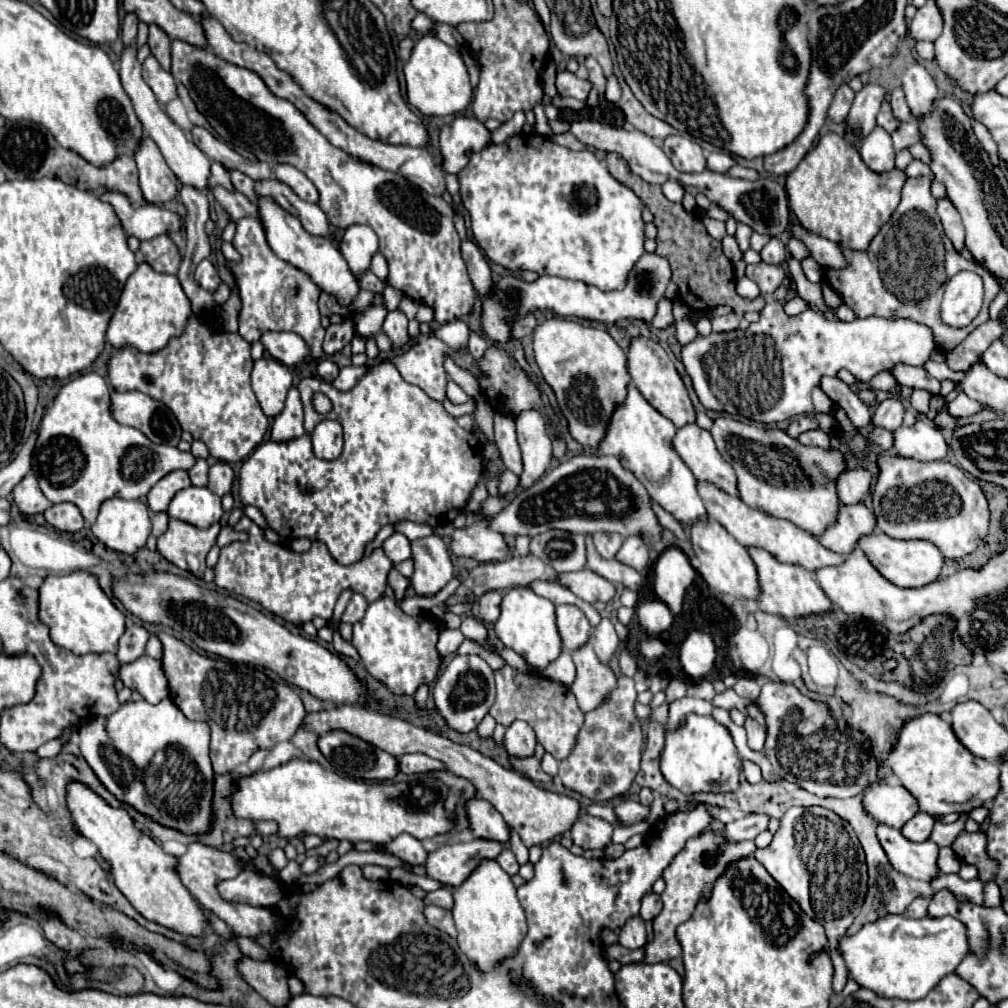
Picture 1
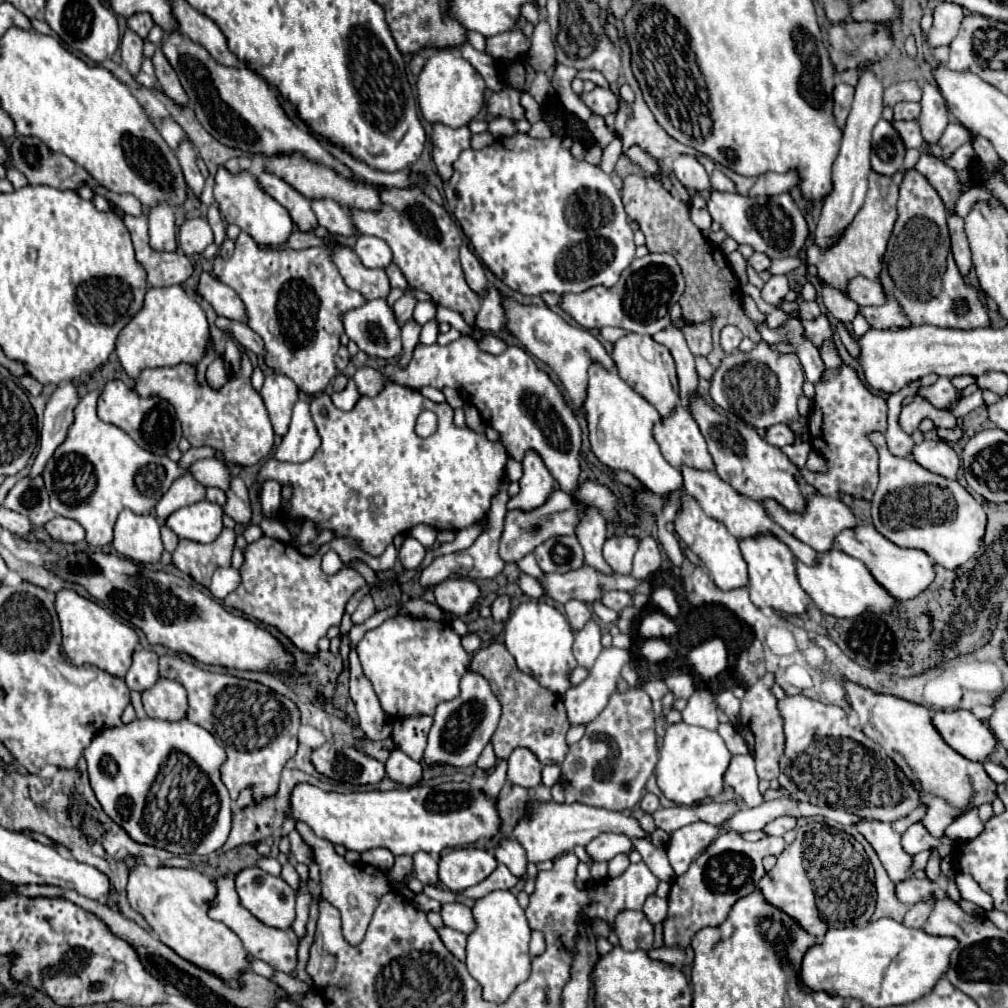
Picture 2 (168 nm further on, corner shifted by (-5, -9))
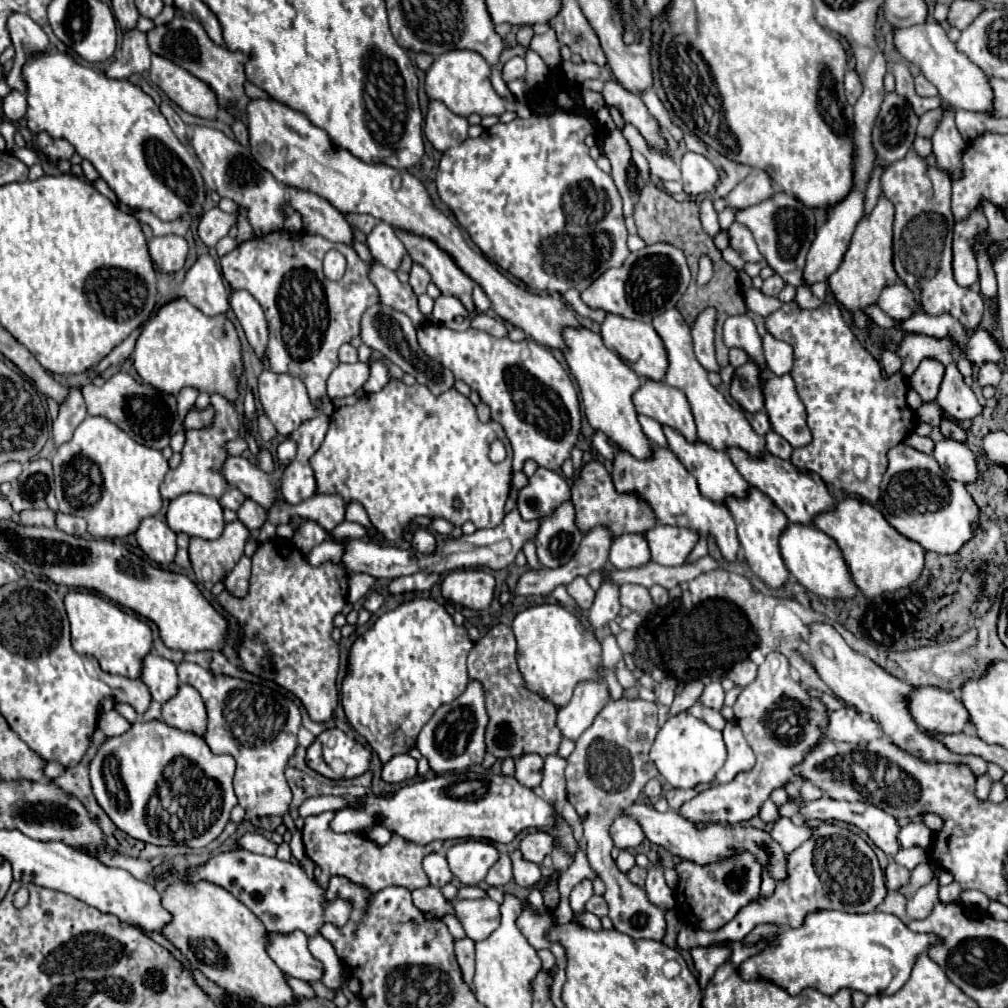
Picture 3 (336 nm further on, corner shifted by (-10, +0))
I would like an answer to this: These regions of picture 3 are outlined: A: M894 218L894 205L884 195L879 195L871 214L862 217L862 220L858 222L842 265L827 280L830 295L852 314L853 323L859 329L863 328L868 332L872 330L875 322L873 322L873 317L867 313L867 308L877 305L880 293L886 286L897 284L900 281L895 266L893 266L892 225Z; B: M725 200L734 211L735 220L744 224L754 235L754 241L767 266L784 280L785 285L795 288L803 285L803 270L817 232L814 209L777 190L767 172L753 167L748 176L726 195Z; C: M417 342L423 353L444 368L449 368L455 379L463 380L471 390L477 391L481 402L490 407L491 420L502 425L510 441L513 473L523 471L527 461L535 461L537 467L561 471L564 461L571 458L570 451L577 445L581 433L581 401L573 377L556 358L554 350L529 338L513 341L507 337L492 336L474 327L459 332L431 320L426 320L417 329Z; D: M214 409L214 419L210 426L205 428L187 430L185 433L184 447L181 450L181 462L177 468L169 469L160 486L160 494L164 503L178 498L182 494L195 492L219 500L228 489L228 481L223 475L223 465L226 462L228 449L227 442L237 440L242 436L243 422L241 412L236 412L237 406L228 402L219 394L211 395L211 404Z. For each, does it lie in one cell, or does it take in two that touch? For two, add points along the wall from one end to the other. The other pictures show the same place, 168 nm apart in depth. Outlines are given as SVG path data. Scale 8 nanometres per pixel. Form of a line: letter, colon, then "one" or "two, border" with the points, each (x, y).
A: one
B: two, border (776, 189), (772, 195), (754, 205), (739, 209), (735, 213)
C: one
D: one

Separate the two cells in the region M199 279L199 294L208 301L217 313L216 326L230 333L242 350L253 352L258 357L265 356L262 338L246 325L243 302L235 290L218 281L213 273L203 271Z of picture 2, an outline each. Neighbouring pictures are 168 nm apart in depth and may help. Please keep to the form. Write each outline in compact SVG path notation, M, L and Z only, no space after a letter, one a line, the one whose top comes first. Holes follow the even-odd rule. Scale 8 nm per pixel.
M203 271L200 277L198 292L203 300L212 305L217 316L246 322L243 302L235 290L218 281L213 273Z
M220 316L216 318L216 326L222 331L230 333L242 350L253 352L253 354L256 354L260 358L265 356L266 351L262 338L253 332L250 327L246 325L246 322Z

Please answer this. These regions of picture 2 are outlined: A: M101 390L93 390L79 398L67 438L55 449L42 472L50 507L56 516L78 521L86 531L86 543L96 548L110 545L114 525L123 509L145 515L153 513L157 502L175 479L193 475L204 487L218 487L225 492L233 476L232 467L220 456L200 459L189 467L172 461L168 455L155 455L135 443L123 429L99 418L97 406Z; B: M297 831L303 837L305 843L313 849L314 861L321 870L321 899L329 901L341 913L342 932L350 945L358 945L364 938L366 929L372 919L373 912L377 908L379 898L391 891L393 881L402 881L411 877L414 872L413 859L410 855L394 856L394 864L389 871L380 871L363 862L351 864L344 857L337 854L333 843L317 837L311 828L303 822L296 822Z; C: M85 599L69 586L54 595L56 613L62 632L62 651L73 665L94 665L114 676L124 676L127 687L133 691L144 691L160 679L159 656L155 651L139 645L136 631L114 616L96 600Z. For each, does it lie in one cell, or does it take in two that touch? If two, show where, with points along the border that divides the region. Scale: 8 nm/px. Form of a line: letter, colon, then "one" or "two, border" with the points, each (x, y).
A: one
B: one
C: two, border (138, 644), (131, 653), (130, 665), (126, 669), (124, 676)

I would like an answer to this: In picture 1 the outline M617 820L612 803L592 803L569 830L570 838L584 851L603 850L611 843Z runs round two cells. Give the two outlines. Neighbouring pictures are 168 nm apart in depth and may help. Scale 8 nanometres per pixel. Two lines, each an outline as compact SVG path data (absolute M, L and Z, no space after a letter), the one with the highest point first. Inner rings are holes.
M592 803L585 808L584 812L589 816L602 818L602 820L606 820L606 822L610 822L612 825L616 825L618 820L612 803Z
M580 813L579 819L569 830L573 844L582 850L603 850L611 843L615 825L602 820L602 818L589 816L587 813Z

